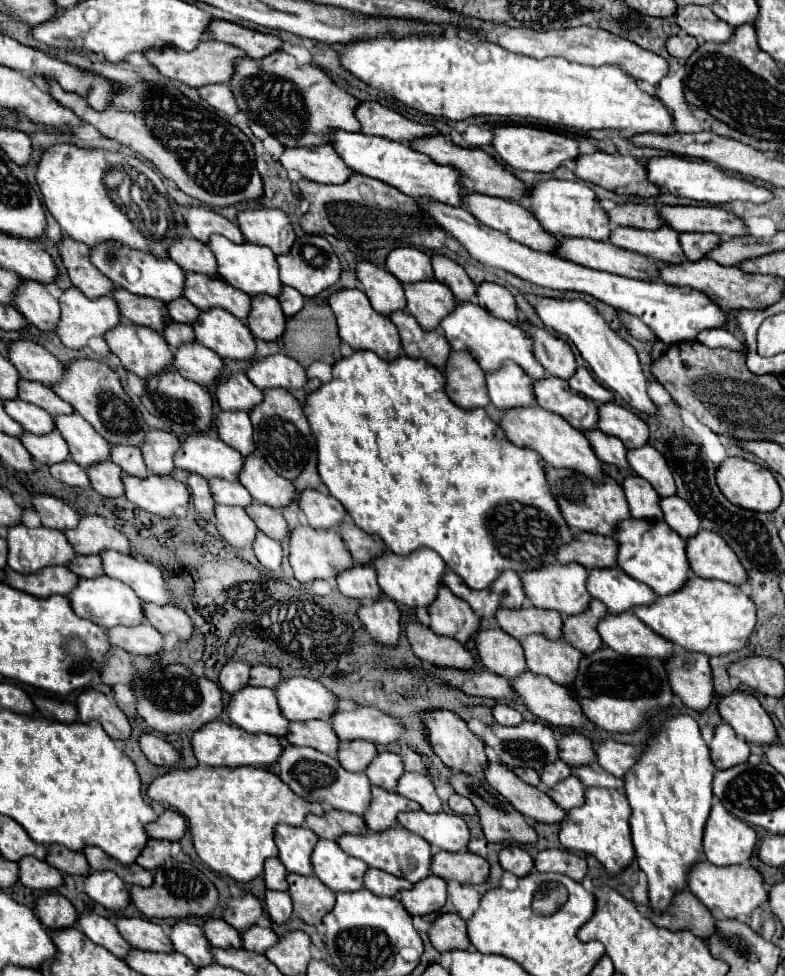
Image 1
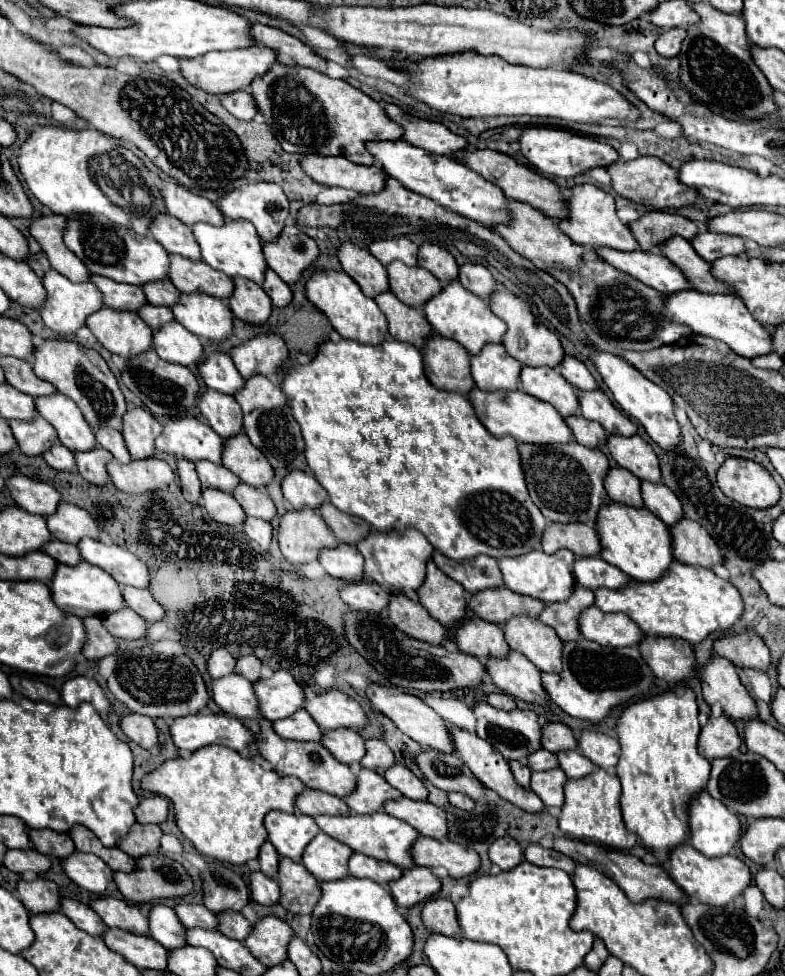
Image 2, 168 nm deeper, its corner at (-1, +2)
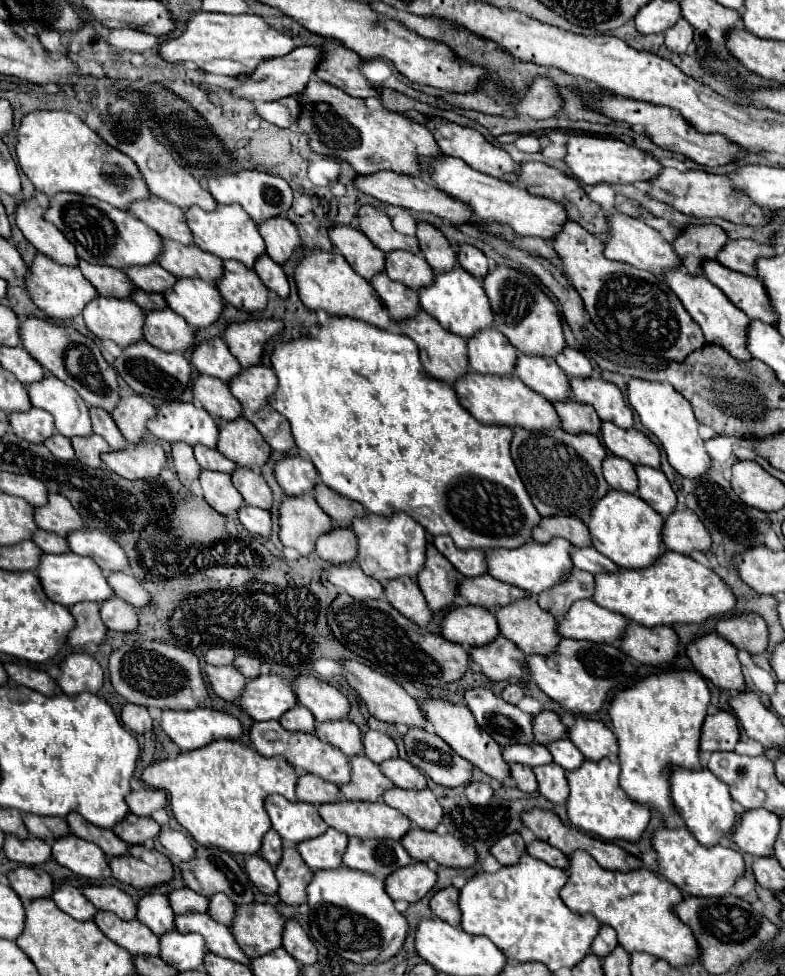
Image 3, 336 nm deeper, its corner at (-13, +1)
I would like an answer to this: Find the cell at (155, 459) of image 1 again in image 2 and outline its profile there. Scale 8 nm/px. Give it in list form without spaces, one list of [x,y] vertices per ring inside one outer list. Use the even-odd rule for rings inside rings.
[[[128,408],[124,428],[120,430],[126,448],[134,460],[144,460],[154,454],[154,438],[162,432],[162,424],[144,408]]]

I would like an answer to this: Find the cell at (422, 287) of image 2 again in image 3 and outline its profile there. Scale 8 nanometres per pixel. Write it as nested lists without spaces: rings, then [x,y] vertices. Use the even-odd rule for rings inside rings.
[[[390,253],[386,255],[386,275],[414,291],[420,291],[434,283],[434,271],[426,265],[424,257],[412,253]]]

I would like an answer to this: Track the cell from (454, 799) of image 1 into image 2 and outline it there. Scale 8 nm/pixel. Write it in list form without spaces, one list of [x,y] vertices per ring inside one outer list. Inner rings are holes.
[[[452,792],[452,794],[448,794],[448,798],[450,798],[450,804],[460,808],[460,810],[472,810],[474,808],[474,800],[462,792]]]

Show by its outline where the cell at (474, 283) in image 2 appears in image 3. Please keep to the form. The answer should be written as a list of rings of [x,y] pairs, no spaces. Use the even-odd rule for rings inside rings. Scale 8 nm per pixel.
[[[460,245],[460,251],[458,251],[458,263],[460,267],[464,267],[470,275],[474,275],[476,279],[484,279],[490,271],[488,267],[488,259],[486,255],[472,247],[472,245]]]

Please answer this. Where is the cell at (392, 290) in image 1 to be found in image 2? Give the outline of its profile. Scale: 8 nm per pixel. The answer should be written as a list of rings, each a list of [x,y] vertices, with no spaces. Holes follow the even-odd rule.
[[[344,242],[338,246],[338,260],[342,264],[342,270],[362,288],[368,298],[390,290],[386,268],[366,248]]]

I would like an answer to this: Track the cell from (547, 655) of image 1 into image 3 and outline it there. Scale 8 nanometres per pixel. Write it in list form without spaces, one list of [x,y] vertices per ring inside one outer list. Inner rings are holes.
[[[530,595],[526,597],[524,601],[516,601],[512,605],[506,605],[506,607],[496,607],[494,611],[496,619],[498,619],[498,625],[500,625],[500,633],[514,641],[526,655],[544,655],[544,657],[552,657],[562,641],[562,635],[558,633],[558,623],[556,619],[550,615],[550,613],[544,613],[538,603],[536,603],[536,597]]]

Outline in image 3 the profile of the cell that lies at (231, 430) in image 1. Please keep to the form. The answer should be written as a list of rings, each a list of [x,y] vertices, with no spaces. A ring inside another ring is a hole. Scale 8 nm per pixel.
[[[200,375],[192,383],[194,397],[200,401],[200,405],[216,419],[234,421],[242,417],[242,405],[240,401],[230,393],[230,387],[214,377]]]

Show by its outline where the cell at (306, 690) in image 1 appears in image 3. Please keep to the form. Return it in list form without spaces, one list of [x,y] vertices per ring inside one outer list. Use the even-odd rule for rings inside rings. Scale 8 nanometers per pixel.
[[[262,663],[261,665],[260,675],[258,675],[256,679],[252,679],[252,681],[248,681],[248,683],[246,683],[246,689],[244,689],[244,693],[242,693],[242,697],[240,697],[240,705],[242,705],[242,707],[246,709],[246,713],[248,713],[248,715],[250,715],[252,719],[256,719],[256,721],[270,721],[270,719],[280,719],[280,717],[282,717],[282,715],[284,715],[286,711],[290,711],[292,707],[296,707],[296,705],[298,705],[298,697],[296,697],[296,693],[294,693],[294,689],[292,689],[292,683],[290,683],[288,679],[284,679],[284,677],[280,677],[280,675],[267,675],[267,671],[264,671],[262,669],[262,667],[264,667],[263,665],[265,664],[267,663]]]

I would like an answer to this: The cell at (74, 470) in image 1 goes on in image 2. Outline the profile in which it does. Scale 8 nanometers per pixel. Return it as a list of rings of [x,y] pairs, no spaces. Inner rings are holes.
[[[54,444],[48,452],[44,452],[44,460],[56,470],[74,470],[74,454],[62,444]]]

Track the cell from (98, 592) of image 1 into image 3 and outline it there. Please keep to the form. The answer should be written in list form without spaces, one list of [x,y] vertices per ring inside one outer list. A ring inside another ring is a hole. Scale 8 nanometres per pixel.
[[[44,553],[40,567],[38,567],[38,577],[40,577],[44,593],[50,597],[50,601],[60,603],[64,607],[84,603],[84,601],[104,603],[104,601],[116,597],[114,589],[108,585],[104,571],[92,559],[76,555],[76,553],[64,553],[64,555],[46,555]]]

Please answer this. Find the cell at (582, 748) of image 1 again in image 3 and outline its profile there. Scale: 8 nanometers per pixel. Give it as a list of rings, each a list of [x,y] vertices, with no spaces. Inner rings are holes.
[[[542,711],[534,715],[534,737],[542,745],[550,745],[552,741],[568,737],[568,727],[560,721],[560,717],[552,711]]]

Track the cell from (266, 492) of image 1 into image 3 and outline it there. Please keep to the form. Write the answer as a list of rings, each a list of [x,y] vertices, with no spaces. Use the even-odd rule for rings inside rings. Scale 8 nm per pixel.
[[[244,417],[236,421],[220,421],[218,451],[238,467],[258,471],[270,459],[270,447],[258,429]]]

